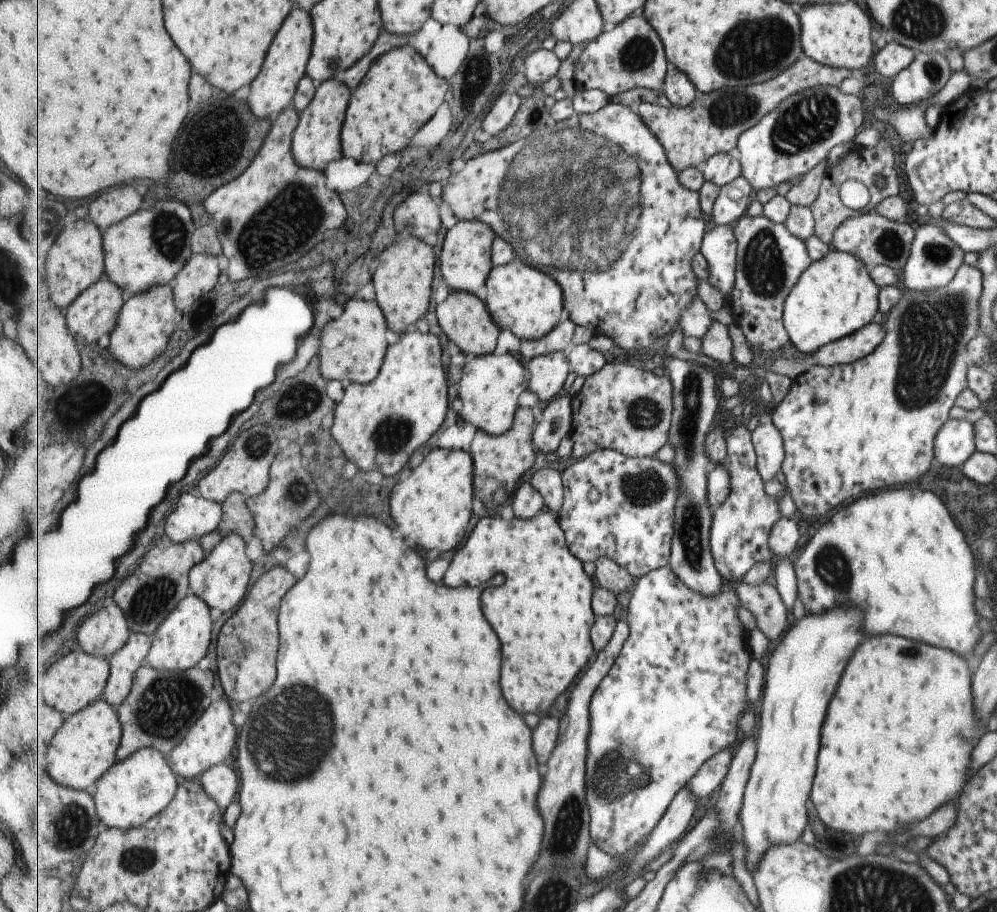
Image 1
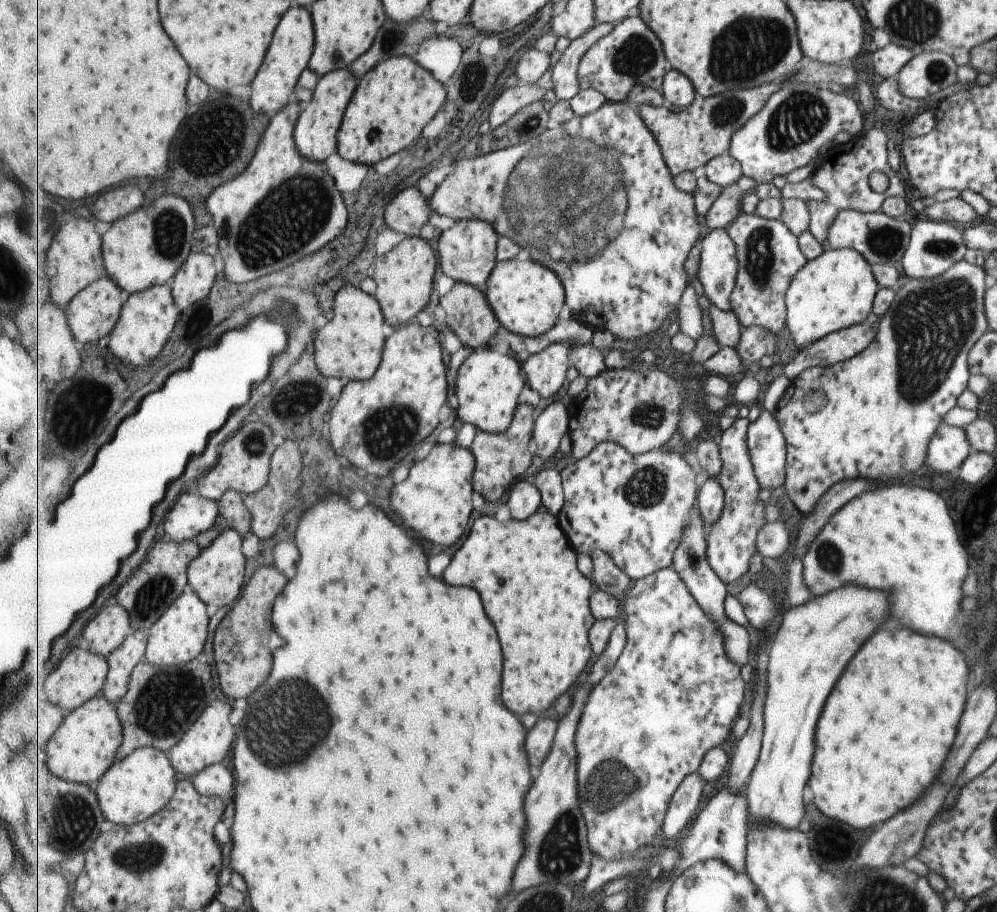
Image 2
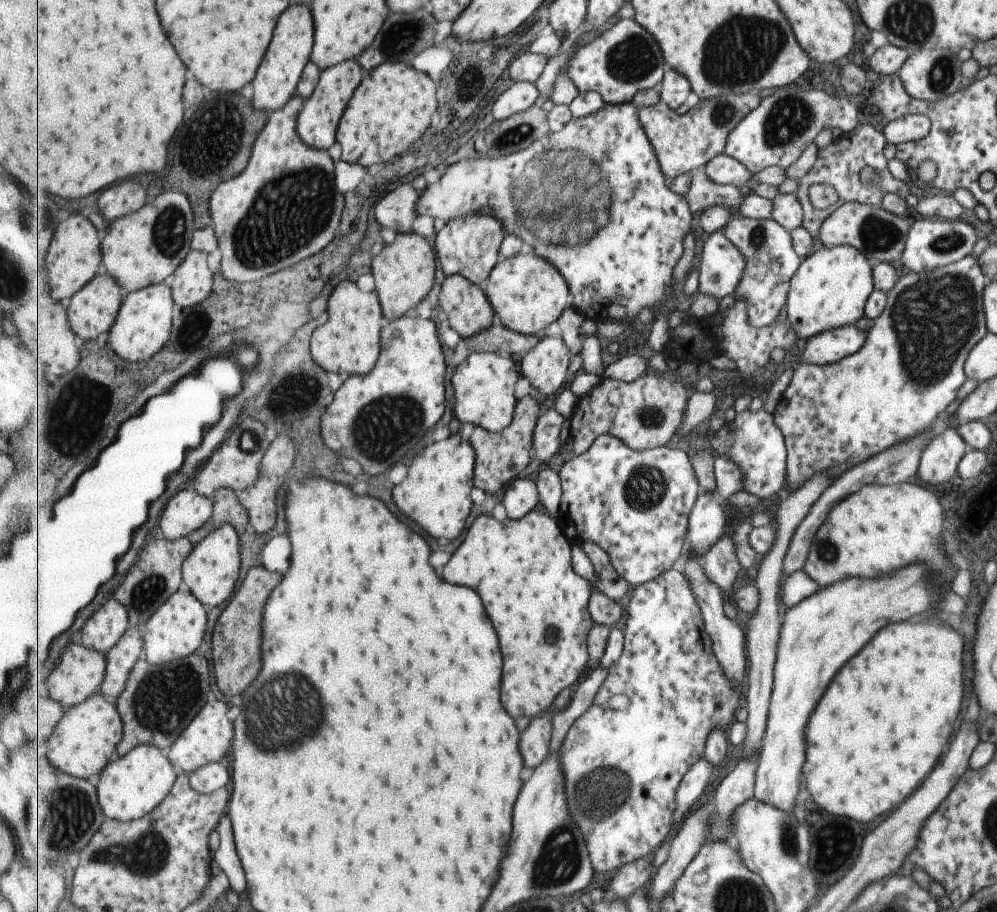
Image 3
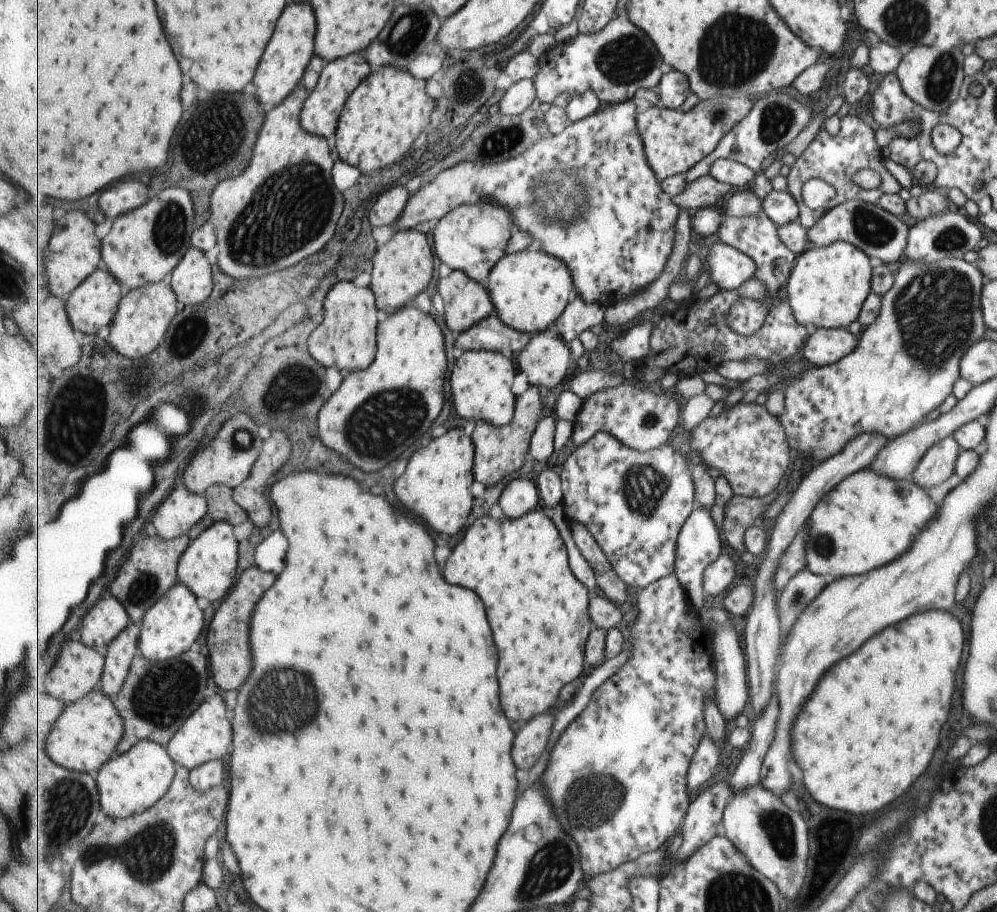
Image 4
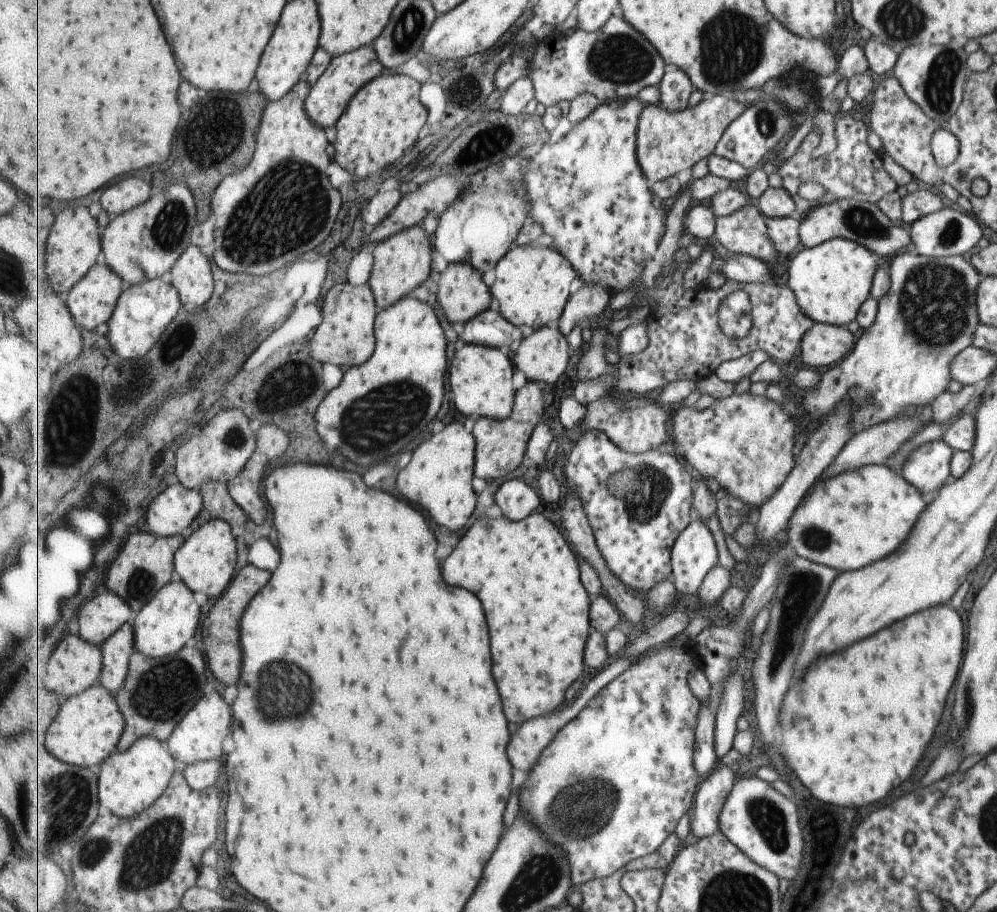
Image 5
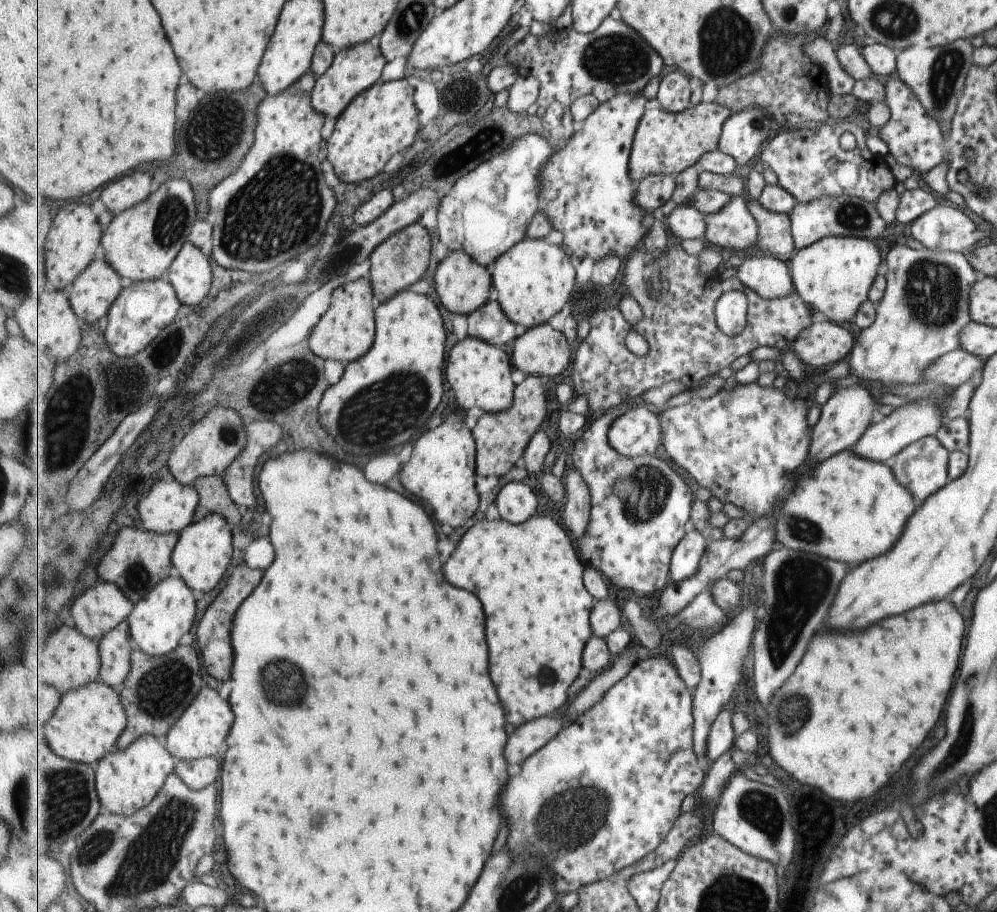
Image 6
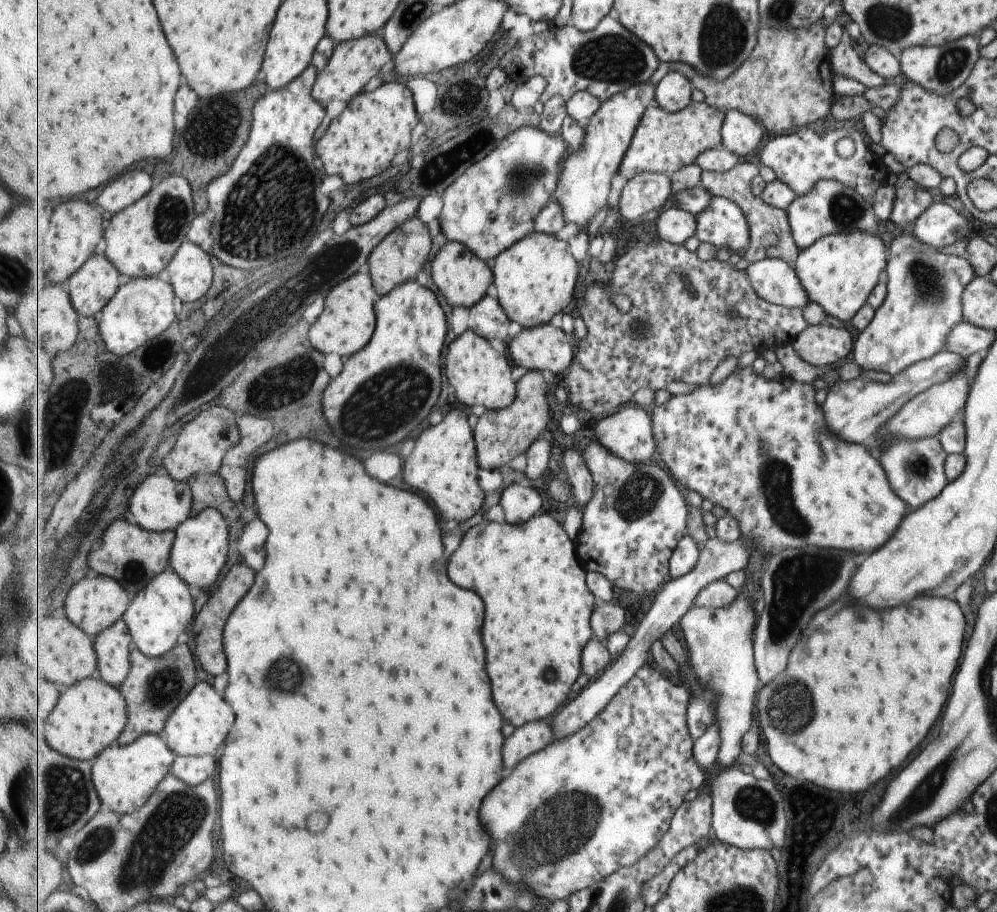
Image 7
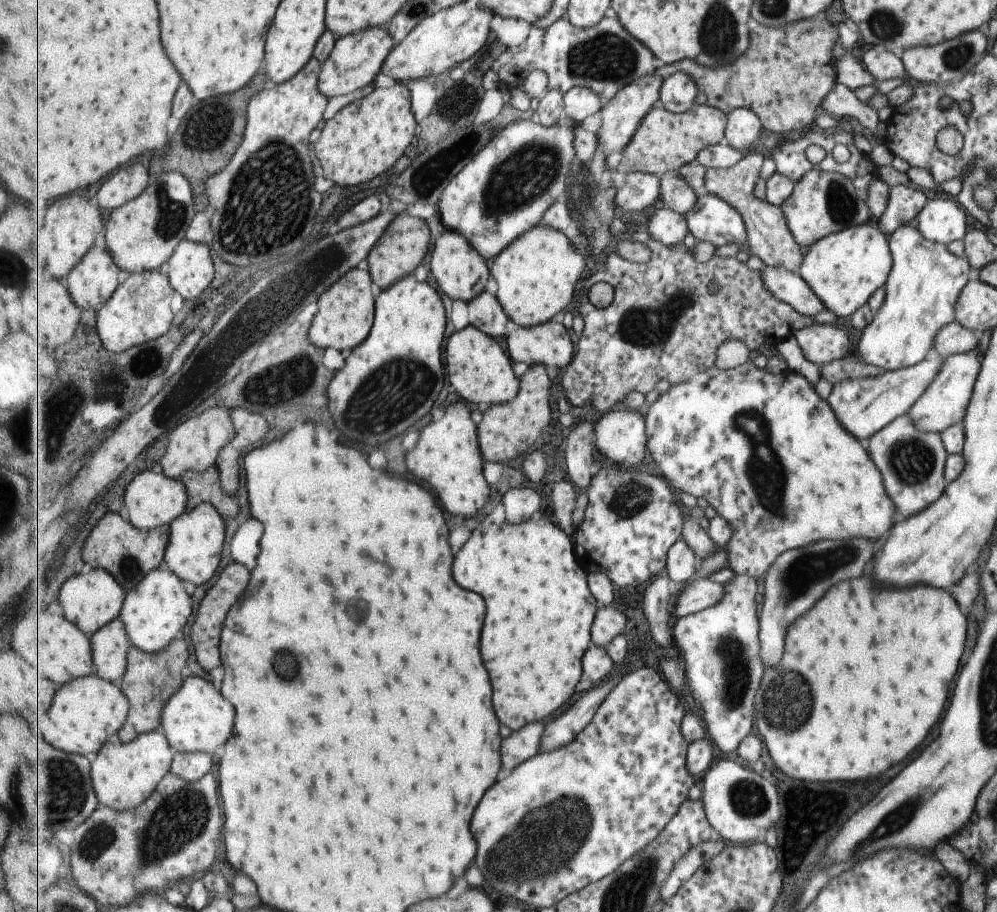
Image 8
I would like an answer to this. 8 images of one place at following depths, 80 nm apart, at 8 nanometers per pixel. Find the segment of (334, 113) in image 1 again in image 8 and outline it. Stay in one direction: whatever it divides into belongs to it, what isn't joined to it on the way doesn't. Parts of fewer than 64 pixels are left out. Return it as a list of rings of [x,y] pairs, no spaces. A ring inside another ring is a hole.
[[[388,26],[373,27],[337,40],[329,60],[322,65],[320,89],[329,97],[345,96],[357,88],[373,85],[396,42]]]

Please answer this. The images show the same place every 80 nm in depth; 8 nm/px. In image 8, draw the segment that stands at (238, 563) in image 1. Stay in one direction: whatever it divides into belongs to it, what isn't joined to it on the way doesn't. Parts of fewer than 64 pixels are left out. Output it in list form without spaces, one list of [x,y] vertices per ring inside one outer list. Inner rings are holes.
[[[201,503],[192,511],[187,510],[169,526],[170,544],[166,548],[165,564],[179,578],[201,586],[217,574],[225,548],[225,522],[221,515],[218,507],[211,503]]]

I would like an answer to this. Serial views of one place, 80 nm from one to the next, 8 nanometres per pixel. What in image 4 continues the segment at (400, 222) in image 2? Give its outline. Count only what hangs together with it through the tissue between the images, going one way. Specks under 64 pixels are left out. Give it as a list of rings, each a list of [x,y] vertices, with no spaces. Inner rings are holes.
[[[405,185],[390,188],[381,194],[369,210],[369,221],[372,226],[394,226],[394,222],[402,217],[411,194]]]

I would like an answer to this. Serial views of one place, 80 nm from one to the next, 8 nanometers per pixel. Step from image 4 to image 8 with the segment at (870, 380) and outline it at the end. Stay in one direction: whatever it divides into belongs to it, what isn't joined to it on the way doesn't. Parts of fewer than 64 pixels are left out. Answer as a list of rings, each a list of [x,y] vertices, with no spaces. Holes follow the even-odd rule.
[[[914,224],[898,226],[888,238],[888,249],[892,265],[884,287],[884,301],[874,314],[871,322],[861,331],[859,342],[854,346],[857,356],[865,363],[875,364],[877,368],[892,371],[899,367],[908,367],[923,360],[931,348],[935,333],[954,320],[954,304],[962,286],[973,275],[966,259],[957,257],[941,243],[928,241],[921,236]]]

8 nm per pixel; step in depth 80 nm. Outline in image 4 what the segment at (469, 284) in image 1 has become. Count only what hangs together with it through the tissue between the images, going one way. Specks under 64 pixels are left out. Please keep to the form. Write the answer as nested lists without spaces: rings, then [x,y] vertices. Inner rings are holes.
[[[479,201],[458,206],[446,214],[433,231],[435,252],[441,262],[452,270],[465,271],[477,282],[488,280],[493,268],[508,254],[508,246],[515,228],[514,214],[507,207],[491,201]]]

